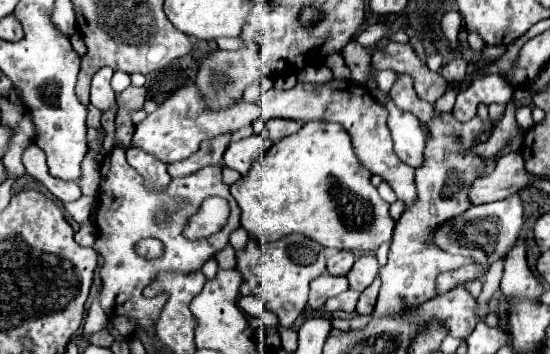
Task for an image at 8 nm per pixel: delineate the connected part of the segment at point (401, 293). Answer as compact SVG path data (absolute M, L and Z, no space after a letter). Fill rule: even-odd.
M400 75L398 81L394 83L392 91L390 91L390 97L394 99L394 103L404 109L404 111L412 111L420 121L426 123L428 131L430 131L430 139L426 141L426 149L424 149L424 165L420 169L416 169L416 201L412 207L406 207L406 211L402 213L402 217L398 219L396 223L396 229L394 229L394 237L392 237L392 245L390 245L390 255L388 255L388 263L380 269L380 279L382 279L382 287L380 287L380 295L378 295L378 301L376 301L376 307L374 307L374 315L402 315L410 309L416 309L420 307L420 303L436 297L436 277L444 271L456 271L458 267L462 265L468 265L468 259L464 257L456 257L456 255L448 255L444 251L440 251L438 247L432 247L432 245L426 245L426 239L430 237L430 233L442 225L444 221L464 213L472 203L468 201L468 195L466 195L466 189L472 185L472 181L476 177L482 175L484 171L484 161L478 157L478 155L462 155L464 149L476 145L476 139L478 135L482 133L482 121L480 117L474 117L470 119L468 123L458 123L452 113L446 113L446 115L440 115L436 117L434 115L434 105L432 103L426 103L426 101L420 101L416 97L416 91L414 91L414 81L410 75ZM456 137L462 137L464 143L458 145L456 143Z

